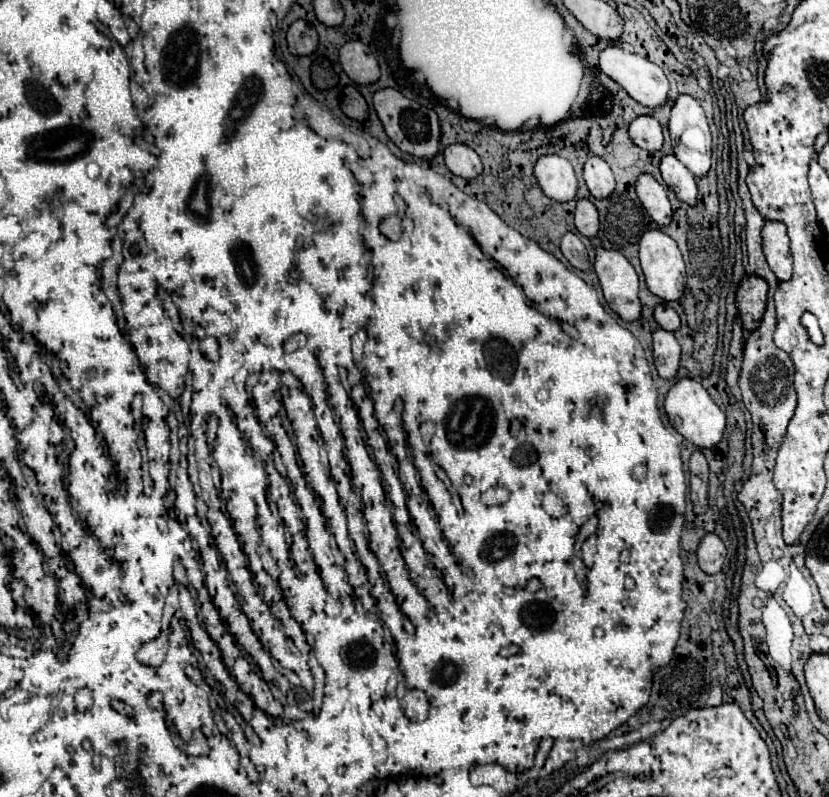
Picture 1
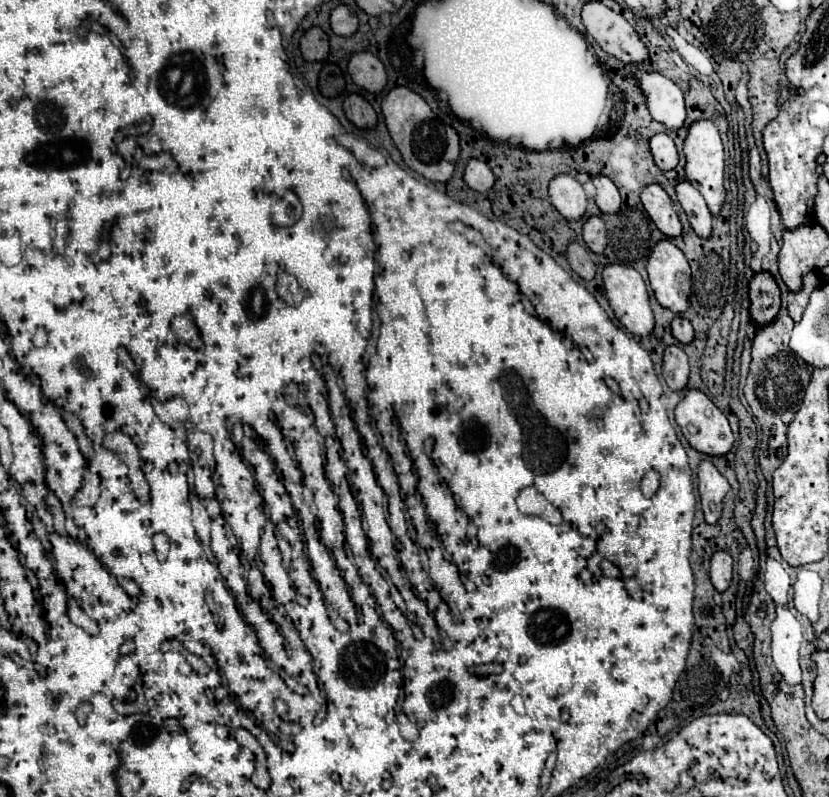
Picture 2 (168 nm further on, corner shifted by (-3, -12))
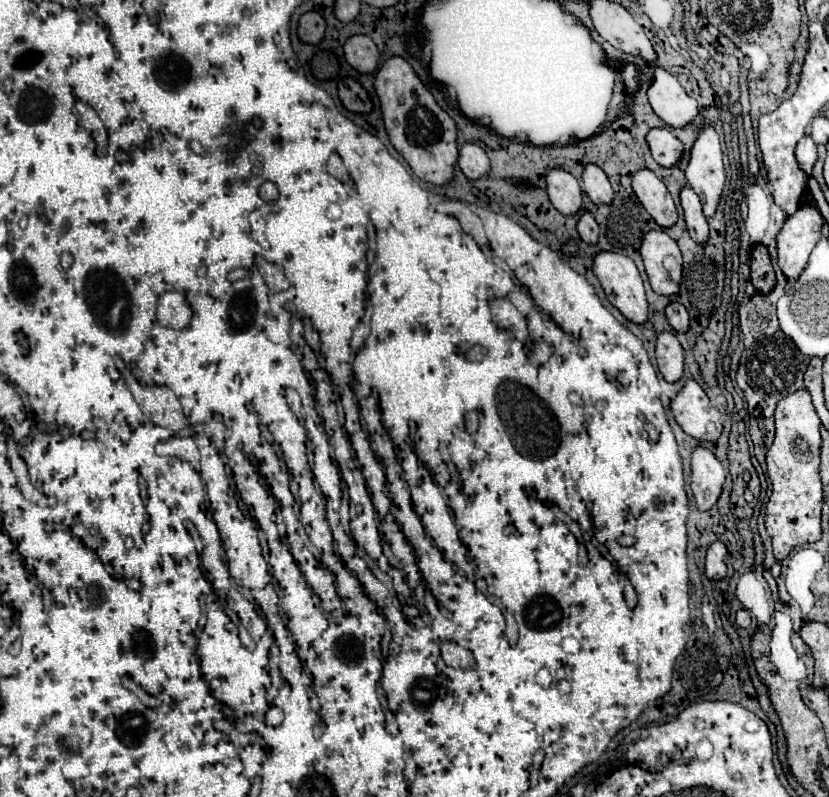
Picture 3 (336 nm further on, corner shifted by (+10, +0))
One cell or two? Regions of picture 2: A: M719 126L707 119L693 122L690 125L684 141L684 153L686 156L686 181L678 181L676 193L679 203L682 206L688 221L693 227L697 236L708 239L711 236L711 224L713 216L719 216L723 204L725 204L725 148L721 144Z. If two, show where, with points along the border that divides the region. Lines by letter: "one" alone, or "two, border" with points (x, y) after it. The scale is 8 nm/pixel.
A: two, border (686, 181), (702, 195), (708, 210), (713, 215)

